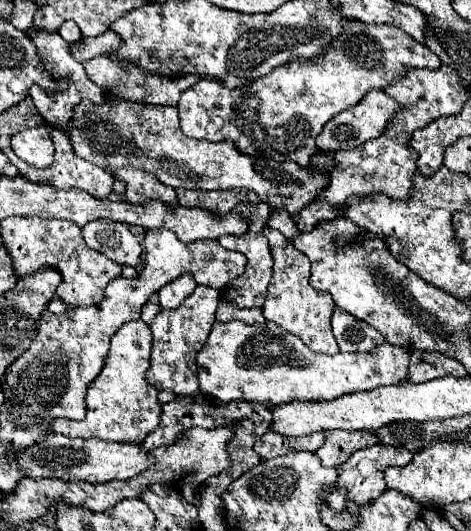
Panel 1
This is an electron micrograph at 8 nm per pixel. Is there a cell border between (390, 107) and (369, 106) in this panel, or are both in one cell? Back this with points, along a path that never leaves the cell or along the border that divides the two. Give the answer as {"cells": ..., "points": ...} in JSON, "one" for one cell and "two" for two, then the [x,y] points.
{"cells":"one","points":[[383,101]]}

